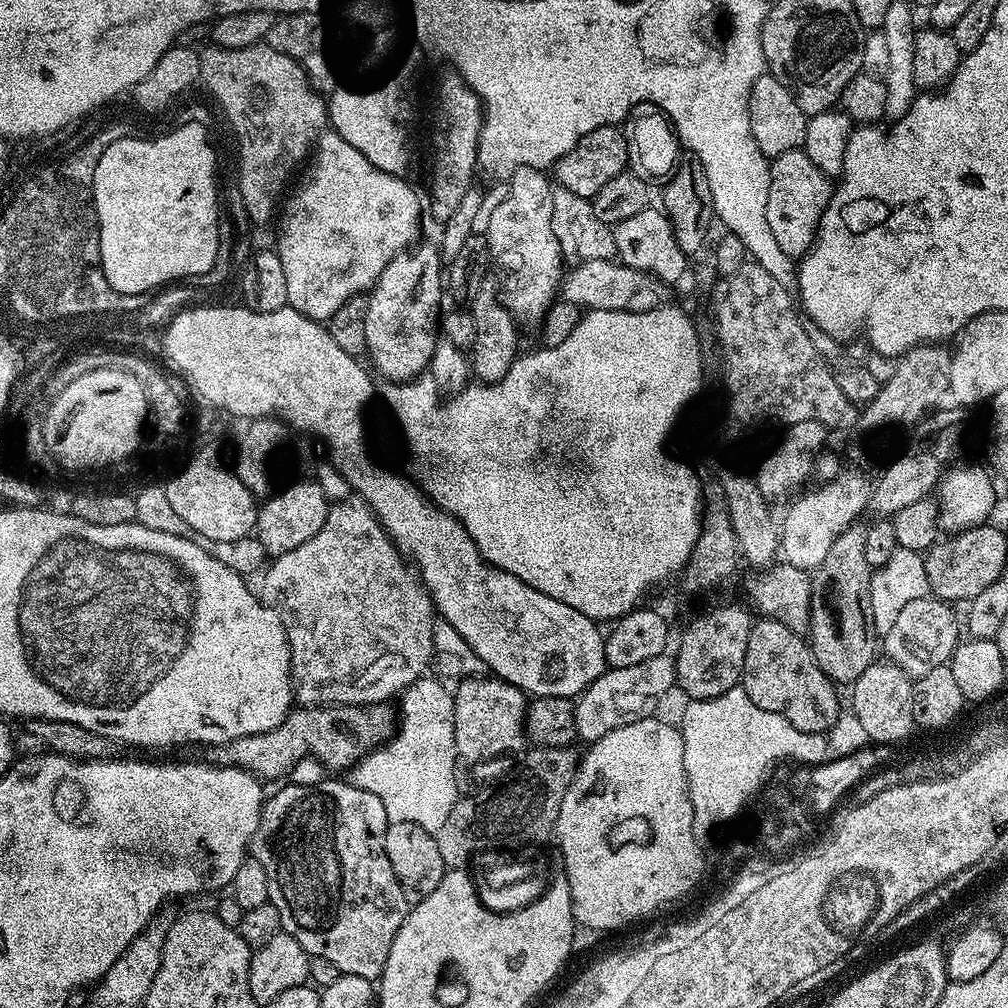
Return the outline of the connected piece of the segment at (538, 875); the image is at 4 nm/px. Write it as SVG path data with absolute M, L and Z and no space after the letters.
M524 846L519 850L480 850L471 857L472 883L476 885L480 900L492 912L517 912L537 900L548 887L548 864L544 861L543 854L536 850L532 846Z

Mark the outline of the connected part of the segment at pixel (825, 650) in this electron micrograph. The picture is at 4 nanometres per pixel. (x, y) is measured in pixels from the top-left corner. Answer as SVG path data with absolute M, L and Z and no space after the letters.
M864 520L847 527L813 579L809 647L816 664L836 684L855 683L862 671L875 663L878 654L871 602L874 570L865 554L869 530L869 523Z

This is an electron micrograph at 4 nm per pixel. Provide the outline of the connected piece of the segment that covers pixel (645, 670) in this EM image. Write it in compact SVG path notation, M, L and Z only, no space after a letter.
M668 654L646 658L646 662L638 662L638 666L608 668L575 697L572 710L575 735L580 735L587 742L595 742L610 734L610 730L618 730L639 720L655 717L657 712L652 703L662 699L675 684L676 662Z

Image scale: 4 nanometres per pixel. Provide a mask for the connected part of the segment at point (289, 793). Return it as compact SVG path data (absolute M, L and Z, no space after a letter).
M325 778L319 784L313 784L311 787L306 784L288 782L281 787L278 794L267 797L264 807L260 809L260 830L252 838L250 852L255 859L262 862L262 866L266 866L268 899L278 910L281 929L289 932L305 948L309 957L327 958L329 962L334 962L334 966L338 966L340 973L358 975L359 978L376 982L384 972L386 958L390 954L390 946L394 942L394 934L398 934L402 922L407 918L410 905L408 899L402 894L402 886L398 886L398 878L394 878L394 870L386 858L384 843L390 821L386 814L386 808L382 806L382 800L378 798L378 794L357 788L351 782L343 784L340 778L332 779L336 780Z

